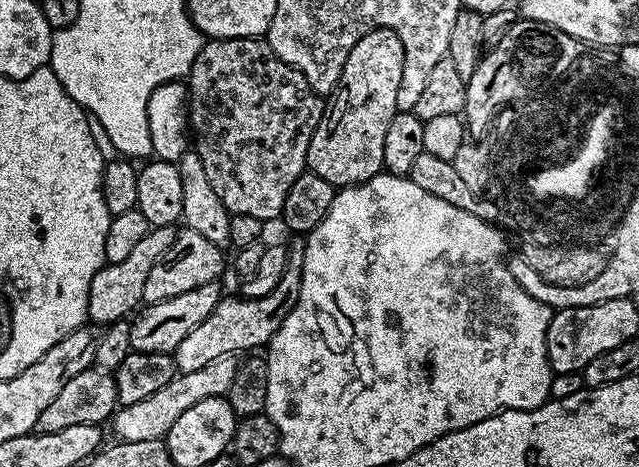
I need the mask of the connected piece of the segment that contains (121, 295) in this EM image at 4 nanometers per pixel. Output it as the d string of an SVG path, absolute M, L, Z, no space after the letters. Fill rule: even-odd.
M159 225L150 228L149 234L132 249L131 255L127 255L127 259L123 259L123 263L102 265L89 284L88 320L98 326L108 327L115 321L128 318L142 304L143 283L147 279L151 267L160 259L163 251L167 251L167 247L171 247L171 243L176 238L177 229L174 226Z

